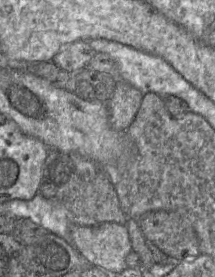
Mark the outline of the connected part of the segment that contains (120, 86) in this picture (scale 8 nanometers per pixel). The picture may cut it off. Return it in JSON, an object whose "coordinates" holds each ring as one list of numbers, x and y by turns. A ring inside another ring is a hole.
{"coordinates":[[118,79,112,98,107,102,109,123,116,131,126,131,141,106,143,94,129,83]]}

